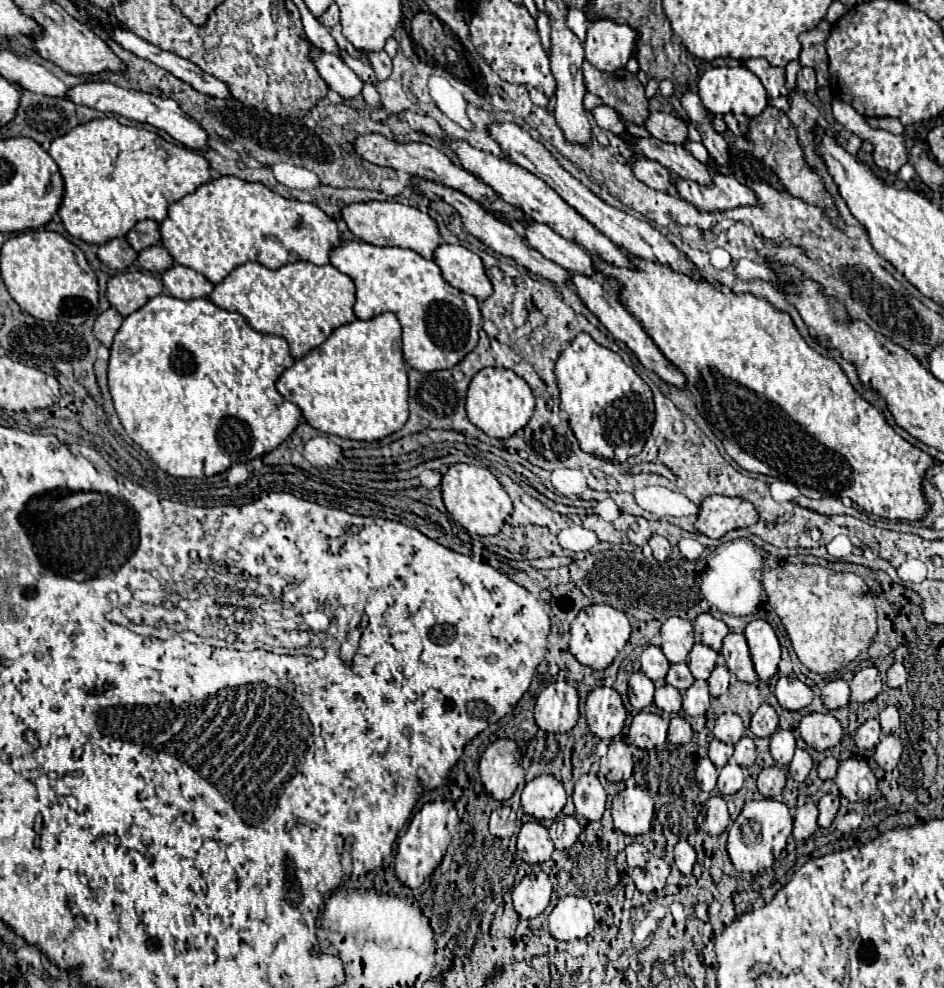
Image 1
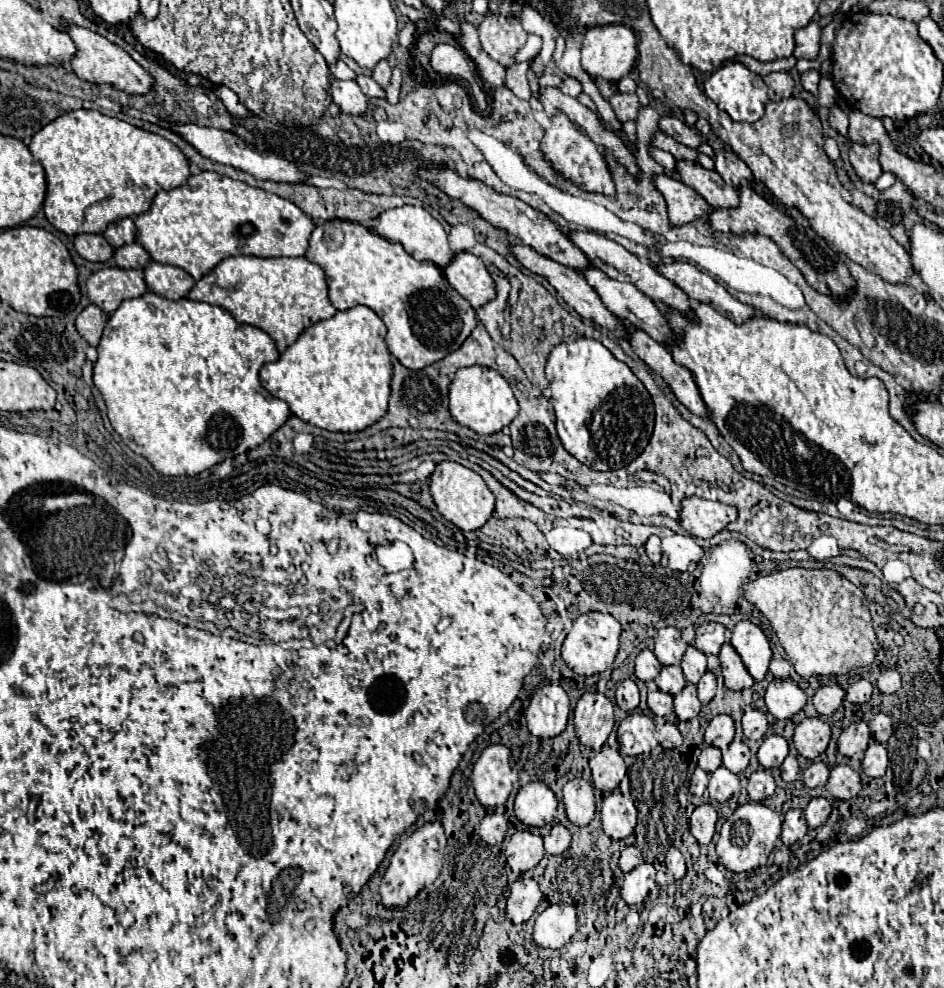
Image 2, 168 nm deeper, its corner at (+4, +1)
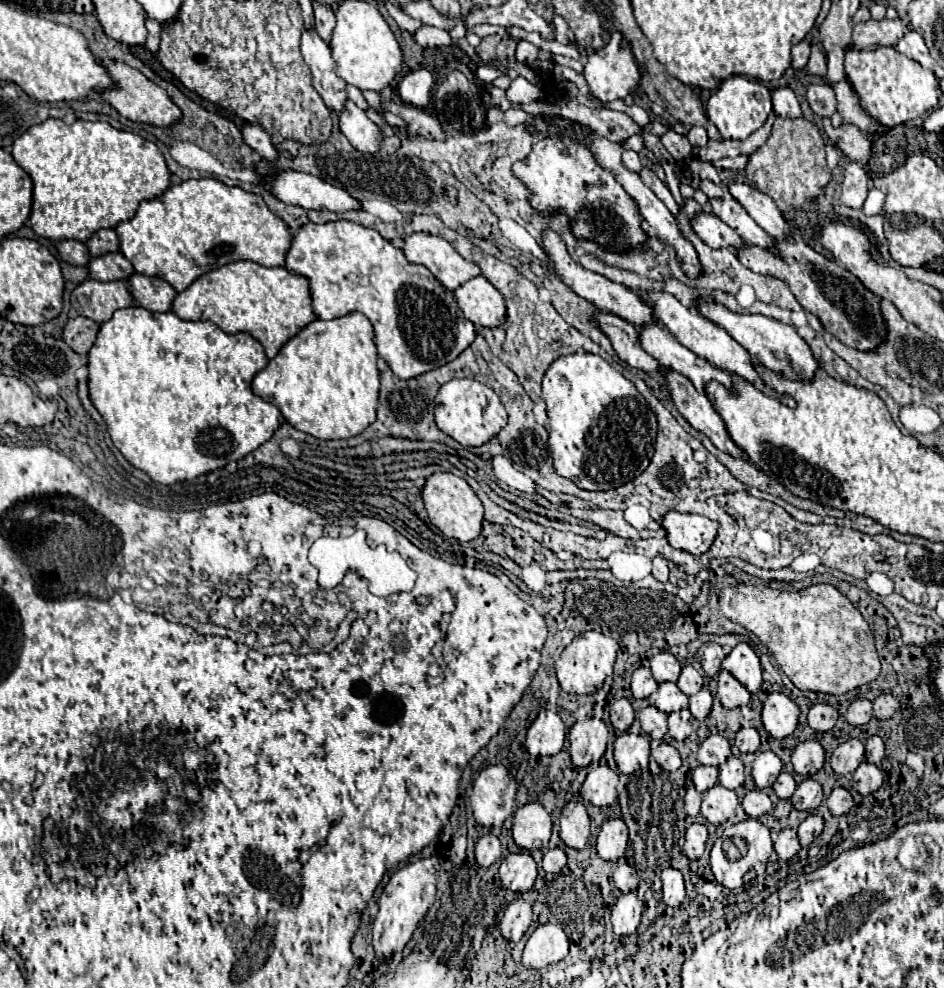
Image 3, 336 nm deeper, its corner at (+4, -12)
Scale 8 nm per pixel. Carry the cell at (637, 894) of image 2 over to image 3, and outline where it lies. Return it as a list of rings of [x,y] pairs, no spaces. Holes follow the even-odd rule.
[[[628,892],[616,900],[612,906],[612,932],[618,936],[628,936],[636,932],[636,926],[640,924],[642,916],[642,902],[638,900],[636,892]]]

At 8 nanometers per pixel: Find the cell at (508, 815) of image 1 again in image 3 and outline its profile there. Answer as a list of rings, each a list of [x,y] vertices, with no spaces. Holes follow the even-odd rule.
[[[486,834],[482,836],[478,842],[476,842],[476,862],[482,866],[482,868],[488,868],[492,866],[500,856],[502,856],[502,848],[500,848],[500,840],[492,834]]]

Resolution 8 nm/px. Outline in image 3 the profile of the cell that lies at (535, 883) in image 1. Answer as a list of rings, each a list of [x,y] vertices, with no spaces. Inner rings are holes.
[[[518,898],[510,902],[508,908],[504,910],[504,916],[500,920],[500,934],[508,942],[518,942],[528,930],[530,922],[532,922],[532,906],[526,900]]]

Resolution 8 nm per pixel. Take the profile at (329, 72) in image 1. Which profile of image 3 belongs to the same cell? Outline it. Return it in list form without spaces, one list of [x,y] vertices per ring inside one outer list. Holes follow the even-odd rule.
[[[348,100],[344,112],[340,114],[340,130],[358,152],[376,154],[378,150],[382,150],[380,128],[372,120],[368,120],[366,112],[360,110],[352,100]]]

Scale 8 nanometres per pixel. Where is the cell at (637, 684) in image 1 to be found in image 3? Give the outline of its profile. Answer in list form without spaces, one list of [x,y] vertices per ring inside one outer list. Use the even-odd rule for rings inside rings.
[[[620,698],[610,708],[610,724],[618,732],[626,732],[634,720],[634,708],[626,698]]]

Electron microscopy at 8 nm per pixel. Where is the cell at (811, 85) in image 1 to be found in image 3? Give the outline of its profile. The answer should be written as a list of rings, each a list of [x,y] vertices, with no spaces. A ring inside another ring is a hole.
[[[812,84],[808,88],[808,104],[816,116],[820,116],[820,118],[832,116],[836,112],[836,94],[834,94],[832,86],[830,84],[818,84],[818,86]]]

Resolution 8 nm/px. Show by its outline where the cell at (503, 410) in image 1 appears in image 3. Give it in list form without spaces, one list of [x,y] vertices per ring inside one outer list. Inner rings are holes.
[[[452,378],[450,382],[440,386],[434,398],[434,420],[442,432],[446,432],[462,446],[482,446],[490,438],[494,438],[500,432],[500,428],[504,428],[508,416],[492,388],[478,380]]]

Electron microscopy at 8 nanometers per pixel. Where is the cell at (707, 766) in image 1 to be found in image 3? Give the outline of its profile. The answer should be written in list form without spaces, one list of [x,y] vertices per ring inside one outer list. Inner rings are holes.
[[[688,788],[686,796],[684,796],[684,814],[686,816],[698,816],[700,802],[702,802],[702,794],[696,788]]]

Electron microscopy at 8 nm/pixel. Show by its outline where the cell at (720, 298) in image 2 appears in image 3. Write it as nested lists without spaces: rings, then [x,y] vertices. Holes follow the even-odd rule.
[[[700,300],[698,310],[712,320],[714,324],[722,326],[738,344],[742,344],[762,366],[766,366],[768,370],[788,378],[788,380],[812,380],[820,360],[814,356],[814,352],[810,350],[810,346],[796,334],[796,328],[792,324],[782,324],[778,320],[760,316],[760,314],[734,314],[730,310],[726,310],[724,306],[716,304],[714,300]]]

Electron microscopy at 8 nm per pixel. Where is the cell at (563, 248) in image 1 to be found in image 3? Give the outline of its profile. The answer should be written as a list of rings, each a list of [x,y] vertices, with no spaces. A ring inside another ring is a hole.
[[[648,324],[648,328],[638,328],[638,330],[640,330],[642,348],[652,358],[656,358],[664,368],[686,376],[696,386],[698,392],[704,392],[706,384],[716,380],[730,394],[734,394],[732,376],[726,370],[712,366],[708,360],[684,348],[662,324]]]

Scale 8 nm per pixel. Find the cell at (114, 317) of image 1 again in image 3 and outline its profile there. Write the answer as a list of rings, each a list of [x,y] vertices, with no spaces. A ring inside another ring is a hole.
[[[76,316],[76,318],[70,318],[64,326],[64,332],[62,332],[62,338],[64,342],[76,352],[76,354],[82,354],[86,356],[90,346],[94,344],[96,336],[98,336],[98,324],[84,318],[84,316]]]

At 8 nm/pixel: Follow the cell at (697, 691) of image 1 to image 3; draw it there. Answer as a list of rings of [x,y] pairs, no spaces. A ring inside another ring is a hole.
[[[688,708],[680,710],[680,712],[672,712],[668,716],[668,734],[674,738],[674,740],[684,740],[692,734],[692,714]]]

